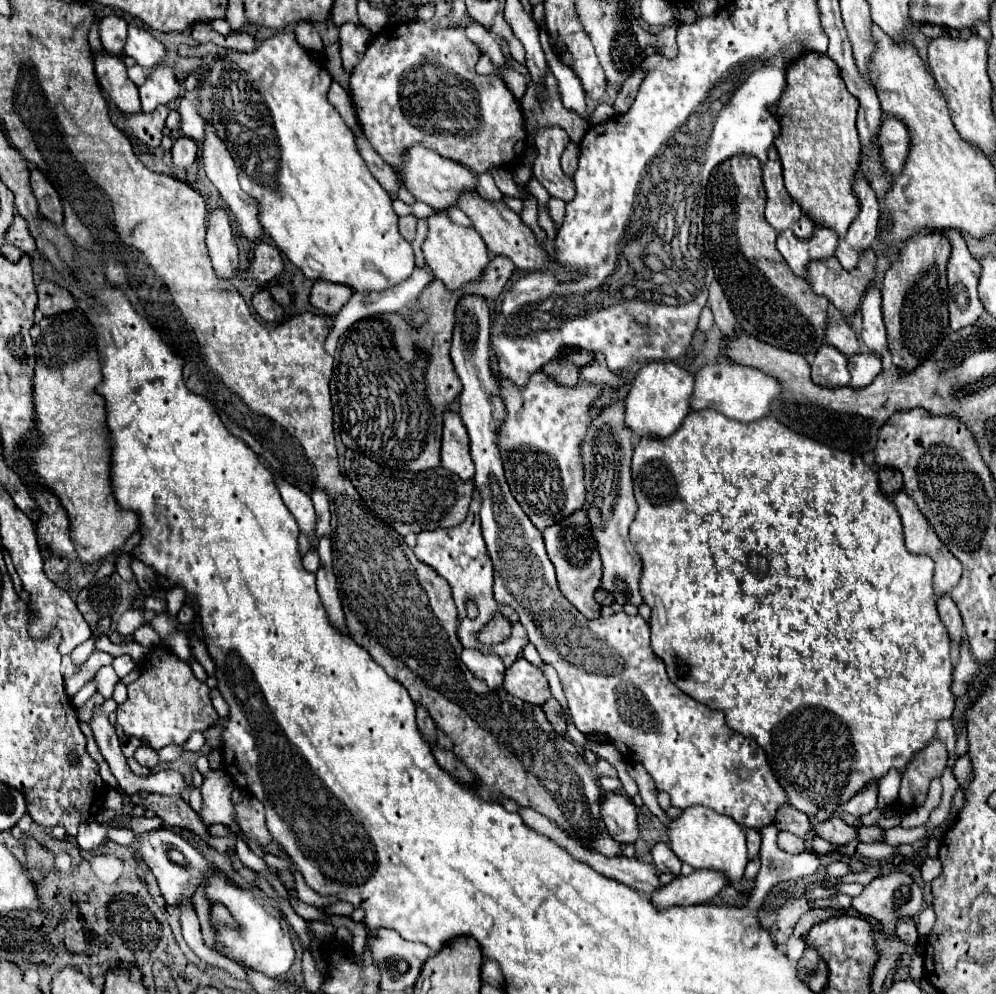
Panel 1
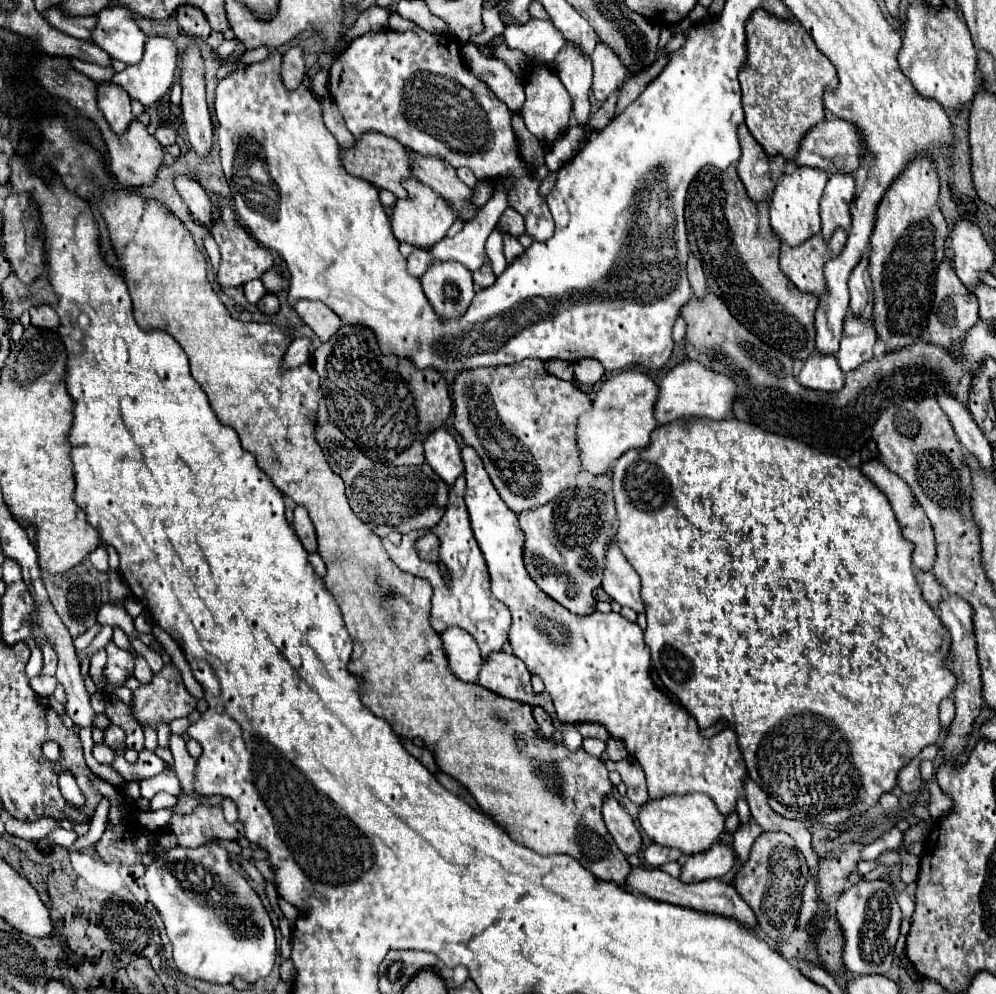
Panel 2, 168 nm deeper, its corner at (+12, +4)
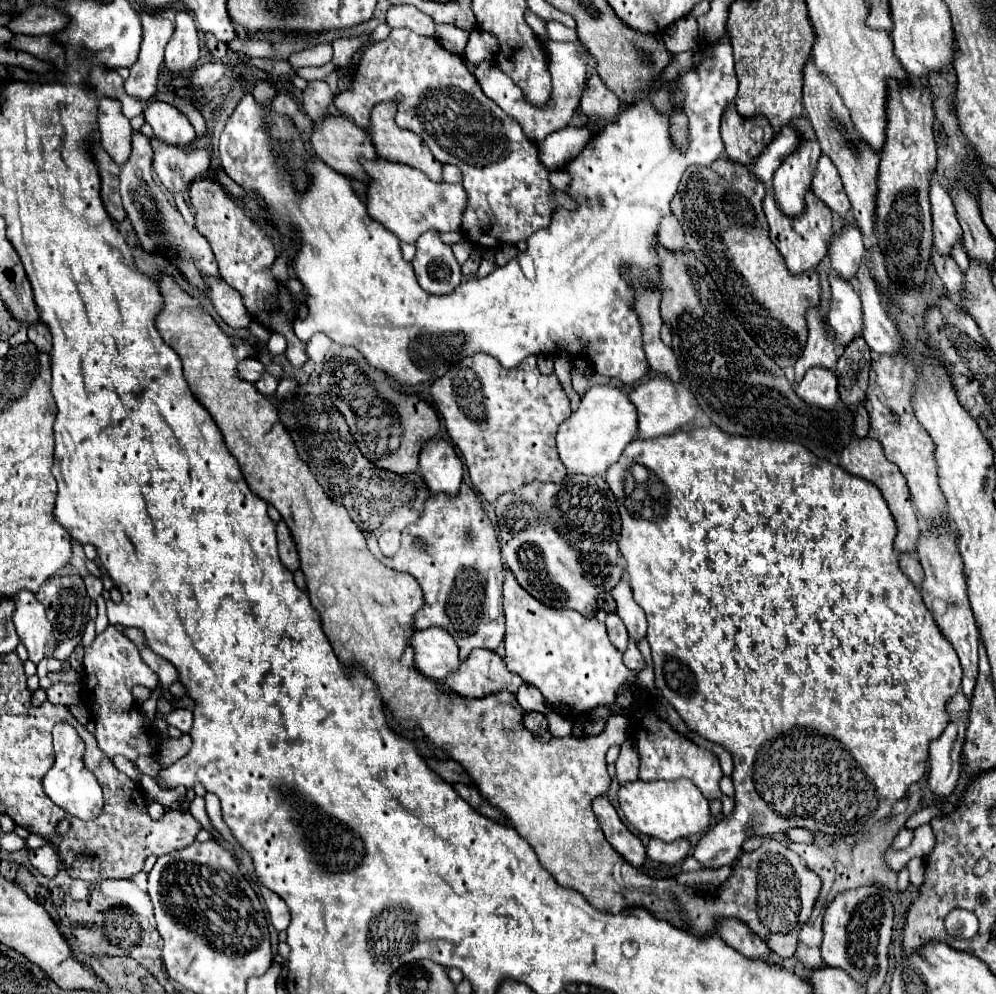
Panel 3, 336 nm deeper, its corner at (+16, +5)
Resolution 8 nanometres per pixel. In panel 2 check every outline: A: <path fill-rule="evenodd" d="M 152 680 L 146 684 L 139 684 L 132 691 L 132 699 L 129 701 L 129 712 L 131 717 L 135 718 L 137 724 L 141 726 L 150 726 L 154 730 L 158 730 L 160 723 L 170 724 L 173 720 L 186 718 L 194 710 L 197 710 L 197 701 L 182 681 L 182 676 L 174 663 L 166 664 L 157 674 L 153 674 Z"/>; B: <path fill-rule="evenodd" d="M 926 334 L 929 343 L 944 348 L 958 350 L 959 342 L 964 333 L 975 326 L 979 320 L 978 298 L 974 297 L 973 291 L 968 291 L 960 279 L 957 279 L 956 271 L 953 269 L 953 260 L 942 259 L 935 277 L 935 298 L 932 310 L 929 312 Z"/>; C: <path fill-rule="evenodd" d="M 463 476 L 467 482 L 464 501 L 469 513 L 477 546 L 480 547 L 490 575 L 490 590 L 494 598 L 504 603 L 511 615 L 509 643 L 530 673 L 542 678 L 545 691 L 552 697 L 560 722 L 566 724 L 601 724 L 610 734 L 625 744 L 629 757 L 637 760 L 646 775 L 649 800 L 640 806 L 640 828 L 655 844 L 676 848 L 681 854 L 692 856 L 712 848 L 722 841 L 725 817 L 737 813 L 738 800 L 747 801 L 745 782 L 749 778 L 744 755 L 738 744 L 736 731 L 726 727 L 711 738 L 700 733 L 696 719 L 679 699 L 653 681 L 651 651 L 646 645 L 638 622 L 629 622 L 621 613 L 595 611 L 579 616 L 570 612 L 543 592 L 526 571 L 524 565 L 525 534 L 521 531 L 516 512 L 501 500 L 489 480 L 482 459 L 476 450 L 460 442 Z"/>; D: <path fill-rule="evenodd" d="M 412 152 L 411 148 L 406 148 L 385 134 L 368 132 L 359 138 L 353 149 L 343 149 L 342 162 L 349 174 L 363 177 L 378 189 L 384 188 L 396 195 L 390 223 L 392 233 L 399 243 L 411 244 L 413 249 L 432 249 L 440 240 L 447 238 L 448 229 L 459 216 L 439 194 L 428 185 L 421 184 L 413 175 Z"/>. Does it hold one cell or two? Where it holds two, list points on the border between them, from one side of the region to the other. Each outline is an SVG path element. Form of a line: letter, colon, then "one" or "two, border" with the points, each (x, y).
A: one
B: one
C: two, border (649, 800), (672, 794), (681, 795), (701, 792), (711, 799), (724, 817)
D: two, border (415, 177), (407, 179), (402, 183), (408, 195), (397, 199)

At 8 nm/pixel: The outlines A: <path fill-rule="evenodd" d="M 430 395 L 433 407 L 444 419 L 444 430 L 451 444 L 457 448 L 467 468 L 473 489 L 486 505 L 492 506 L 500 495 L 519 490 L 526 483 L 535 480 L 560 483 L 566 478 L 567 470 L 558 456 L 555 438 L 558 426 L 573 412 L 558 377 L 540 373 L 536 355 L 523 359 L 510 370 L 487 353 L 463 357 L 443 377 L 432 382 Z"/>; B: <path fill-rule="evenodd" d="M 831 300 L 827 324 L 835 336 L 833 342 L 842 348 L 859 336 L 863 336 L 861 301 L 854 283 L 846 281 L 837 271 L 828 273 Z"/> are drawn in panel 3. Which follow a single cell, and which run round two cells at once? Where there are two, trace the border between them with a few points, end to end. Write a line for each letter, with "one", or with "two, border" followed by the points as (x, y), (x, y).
A: one
B: one

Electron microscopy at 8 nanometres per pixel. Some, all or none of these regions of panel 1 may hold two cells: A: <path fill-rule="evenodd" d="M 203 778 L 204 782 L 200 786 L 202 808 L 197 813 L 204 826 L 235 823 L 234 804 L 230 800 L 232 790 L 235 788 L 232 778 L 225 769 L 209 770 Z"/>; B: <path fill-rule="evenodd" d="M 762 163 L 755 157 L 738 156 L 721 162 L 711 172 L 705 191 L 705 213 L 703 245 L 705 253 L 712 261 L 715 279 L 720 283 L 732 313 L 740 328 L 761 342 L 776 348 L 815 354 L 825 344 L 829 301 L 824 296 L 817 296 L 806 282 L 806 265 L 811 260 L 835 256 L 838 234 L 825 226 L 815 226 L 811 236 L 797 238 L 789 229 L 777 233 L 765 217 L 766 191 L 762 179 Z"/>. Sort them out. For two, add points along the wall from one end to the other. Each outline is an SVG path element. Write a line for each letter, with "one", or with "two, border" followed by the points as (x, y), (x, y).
A: one
B: two, border (777, 233), (775, 240), (776, 249), (791, 271), (795, 275), (804, 278)

